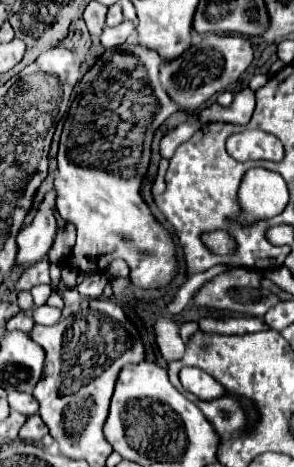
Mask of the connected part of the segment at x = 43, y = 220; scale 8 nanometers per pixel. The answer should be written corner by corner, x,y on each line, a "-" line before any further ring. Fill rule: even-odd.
55,190
47,192
43,196
43,202
37,204
37,212
31,220
31,224
27,224
19,234
17,234
17,244
19,244
19,254
17,254
17,262
37,262
41,260
57,234
57,218
55,218

